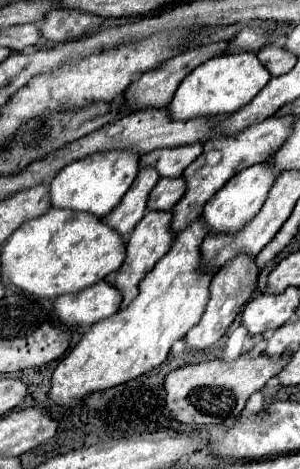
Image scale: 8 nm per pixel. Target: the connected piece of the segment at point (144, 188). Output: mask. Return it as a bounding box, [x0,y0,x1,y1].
[103,169,159,237]

